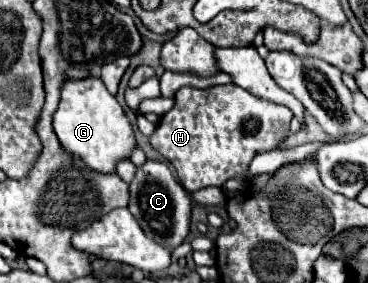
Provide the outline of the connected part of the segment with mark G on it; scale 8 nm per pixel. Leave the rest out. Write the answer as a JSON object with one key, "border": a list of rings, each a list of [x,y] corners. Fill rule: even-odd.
{"border":[[[89,76],[83,80],[67,80],[61,90],[61,102],[53,116],[53,128],[61,142],[61,148],[79,158],[89,170],[99,174],[115,174],[117,164],[133,154],[137,148],[133,128],[119,106],[119,102],[107,92],[101,78]]]}

